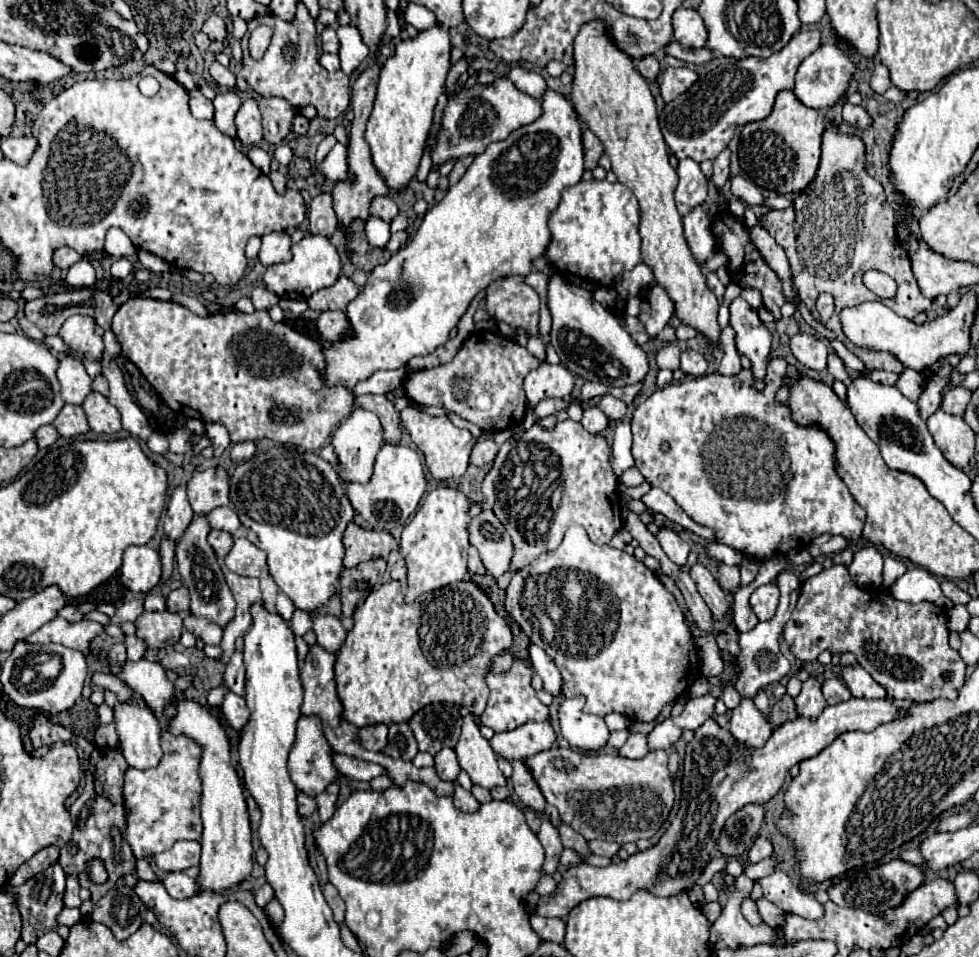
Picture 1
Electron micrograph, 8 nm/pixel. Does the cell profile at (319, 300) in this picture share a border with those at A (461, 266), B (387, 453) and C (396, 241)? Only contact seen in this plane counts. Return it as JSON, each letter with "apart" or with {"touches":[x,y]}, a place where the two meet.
{"A":{"touches":[352,300]},"B":"apart","C":"apart"}

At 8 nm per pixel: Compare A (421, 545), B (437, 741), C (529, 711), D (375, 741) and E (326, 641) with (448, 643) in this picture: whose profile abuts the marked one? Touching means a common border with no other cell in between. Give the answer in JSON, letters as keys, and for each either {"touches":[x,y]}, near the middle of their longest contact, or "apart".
{"A":{"touches":[428,591]},"B":{"touches":[430,704]},"C":{"touches":[487,685]},"D":{"touches":[373,725]},"E":{"touches":[341,643]}}

